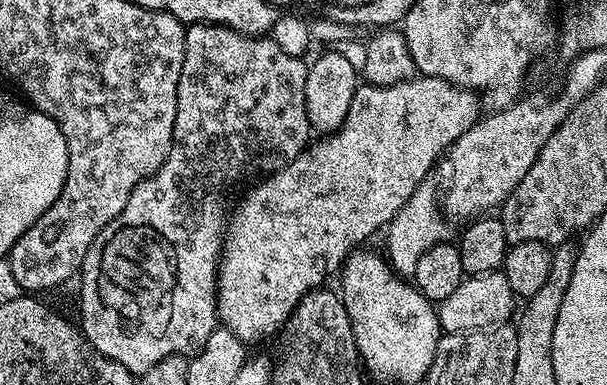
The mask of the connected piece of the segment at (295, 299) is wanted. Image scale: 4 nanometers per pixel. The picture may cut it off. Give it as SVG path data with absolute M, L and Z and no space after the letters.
M418 74L411 79L404 79L398 83L386 83L384 85L361 85L353 95L351 109L347 109L345 124L338 131L326 134L316 143L310 142L295 161L291 161L283 169L274 171L273 174L264 176L260 180L258 187L250 186L249 192L245 195L245 200L241 204L236 204L229 220L228 228L225 232L223 246L221 248L221 261L217 268L217 318L235 337L246 345L261 343L264 339L269 339L277 330L284 328L289 322L289 316L299 305L307 292L314 290L326 282L328 275L336 276L341 270L345 256L351 251L356 251L362 246L364 239L369 239L377 230L388 228L389 223L403 209L407 200L416 193L418 187L426 182L429 170L444 156L446 150L453 144L471 125L475 125L479 118L477 112L479 99L474 92L466 91L464 87L457 87L453 83L448 83L446 79L431 77L430 75Z

